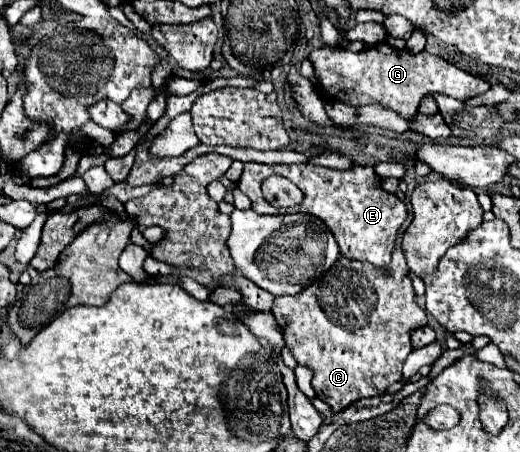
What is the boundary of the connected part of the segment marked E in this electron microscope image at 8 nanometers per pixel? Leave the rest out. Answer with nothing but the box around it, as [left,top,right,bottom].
[239,163,407,271]

